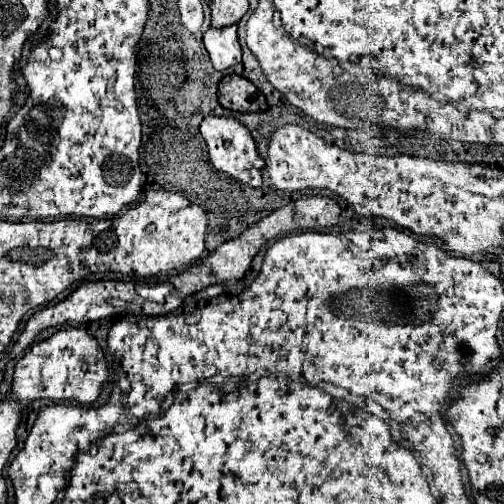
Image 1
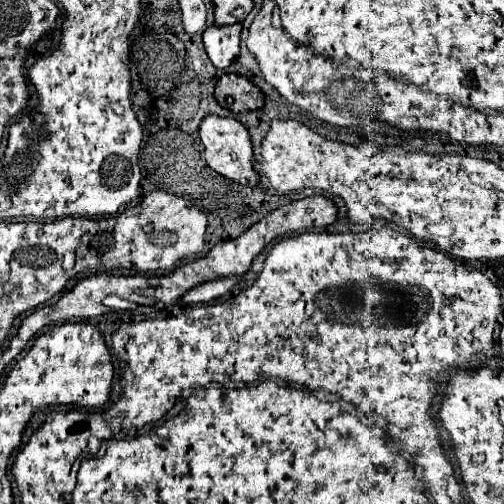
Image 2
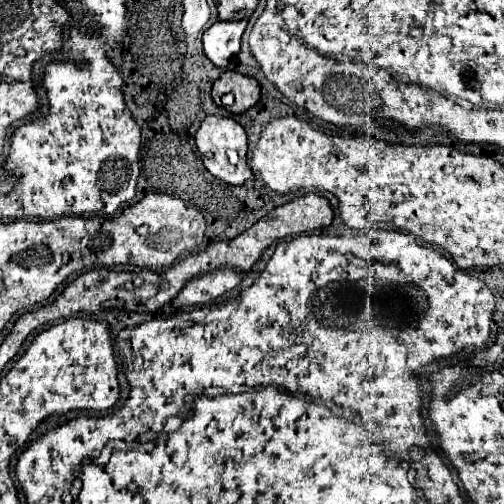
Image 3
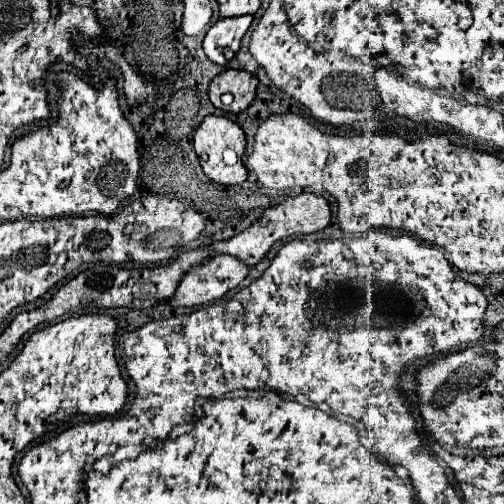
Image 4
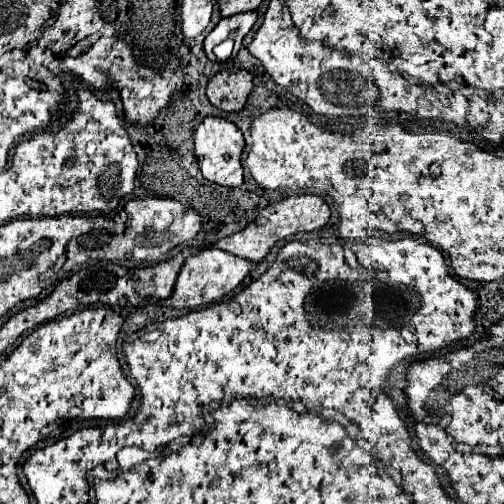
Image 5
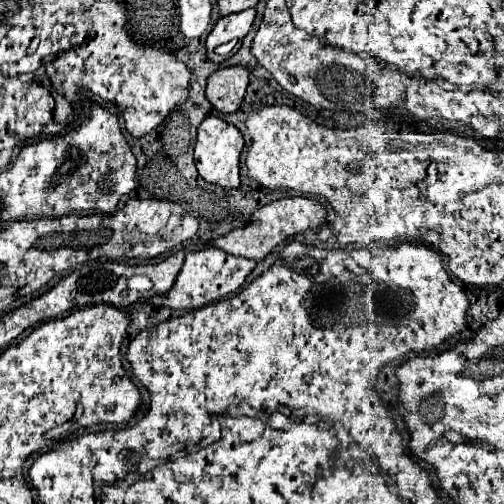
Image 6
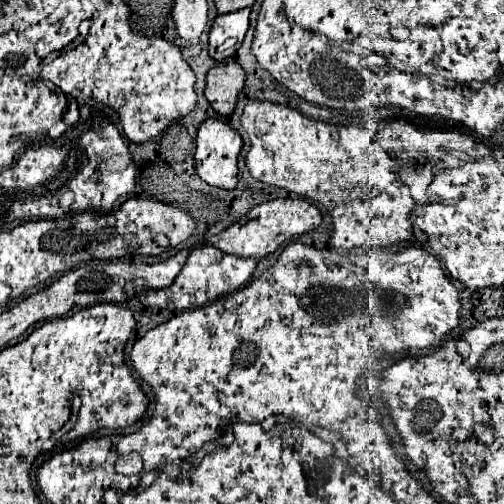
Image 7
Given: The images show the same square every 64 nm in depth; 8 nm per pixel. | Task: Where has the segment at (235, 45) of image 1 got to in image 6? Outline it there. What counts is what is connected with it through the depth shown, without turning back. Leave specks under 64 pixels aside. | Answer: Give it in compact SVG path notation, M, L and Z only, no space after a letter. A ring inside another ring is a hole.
M244 10L244 12L238 12L238 14L228 14L228 16L222 16L218 20L218 24L214 26L214 30L208 34L206 38L206 50L208 50L208 58L212 62L222 62L224 58L216 56L214 54L214 48L232 40L232 38L238 38L242 40L248 30L252 28L254 24L254 18L256 18L256 10Z

